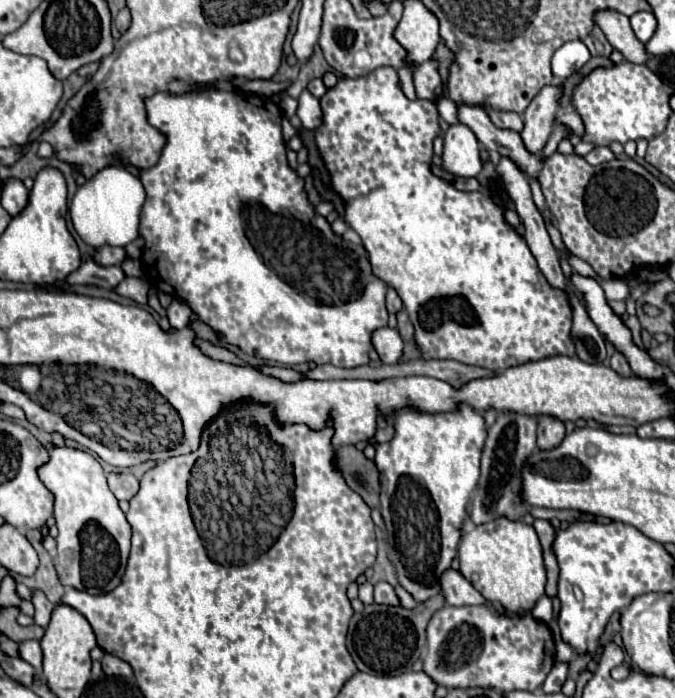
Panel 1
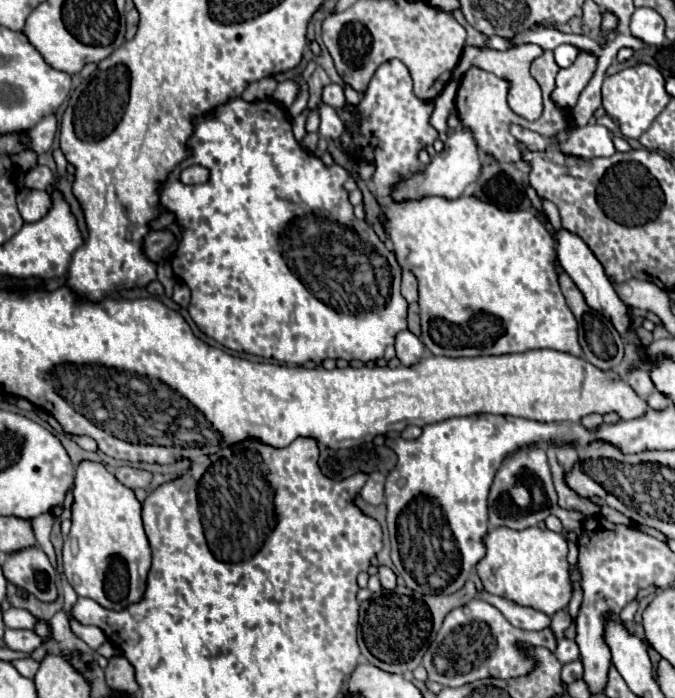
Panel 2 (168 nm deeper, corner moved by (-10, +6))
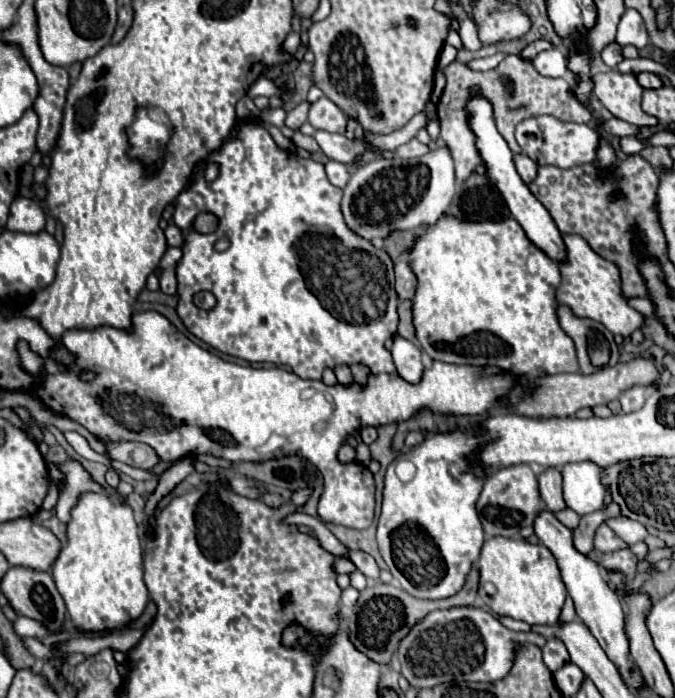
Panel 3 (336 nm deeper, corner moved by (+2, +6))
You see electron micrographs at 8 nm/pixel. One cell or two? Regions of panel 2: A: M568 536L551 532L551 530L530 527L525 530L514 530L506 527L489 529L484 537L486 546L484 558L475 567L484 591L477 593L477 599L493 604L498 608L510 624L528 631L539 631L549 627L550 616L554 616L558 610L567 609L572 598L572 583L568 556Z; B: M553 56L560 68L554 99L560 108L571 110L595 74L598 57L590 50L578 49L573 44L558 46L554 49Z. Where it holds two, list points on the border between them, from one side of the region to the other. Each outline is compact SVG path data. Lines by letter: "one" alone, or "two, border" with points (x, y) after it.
A: two, border (484, 591), (500, 595), (520, 605), (532, 607), (537, 611), (542, 611), (548, 617)
B: two, border (579, 49), (571, 64), (560, 69)

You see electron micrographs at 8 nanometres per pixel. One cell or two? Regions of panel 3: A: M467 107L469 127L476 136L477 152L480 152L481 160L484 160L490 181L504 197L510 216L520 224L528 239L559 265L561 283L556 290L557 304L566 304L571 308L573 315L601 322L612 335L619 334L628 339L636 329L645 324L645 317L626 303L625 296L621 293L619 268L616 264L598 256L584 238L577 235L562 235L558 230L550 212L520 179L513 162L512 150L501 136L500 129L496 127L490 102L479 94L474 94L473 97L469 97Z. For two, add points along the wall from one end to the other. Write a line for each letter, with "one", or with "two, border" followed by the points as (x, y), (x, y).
A: two, border (563, 235), (566, 258), (559, 265)

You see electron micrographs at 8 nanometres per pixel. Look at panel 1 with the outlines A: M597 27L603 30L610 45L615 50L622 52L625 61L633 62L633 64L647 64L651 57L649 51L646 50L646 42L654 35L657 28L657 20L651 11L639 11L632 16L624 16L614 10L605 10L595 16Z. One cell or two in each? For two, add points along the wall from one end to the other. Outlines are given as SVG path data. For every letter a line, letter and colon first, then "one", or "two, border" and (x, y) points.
A: two, border (629, 17), (631, 30), (645, 43)

